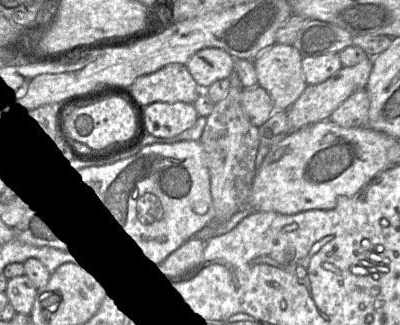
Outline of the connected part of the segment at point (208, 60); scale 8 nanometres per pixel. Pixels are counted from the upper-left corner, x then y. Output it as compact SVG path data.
M207 47L197 51L185 64L189 74L201 90L216 81L234 75L235 59L226 51Z

